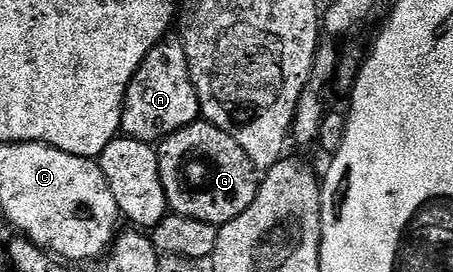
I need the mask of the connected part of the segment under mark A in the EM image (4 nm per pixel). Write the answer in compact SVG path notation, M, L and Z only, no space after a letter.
M180 39L160 40L149 51L144 62L137 67L137 73L127 86L125 104L121 108L121 132L126 137L153 146L175 130L194 124L200 116L201 103L189 73L187 54Z

